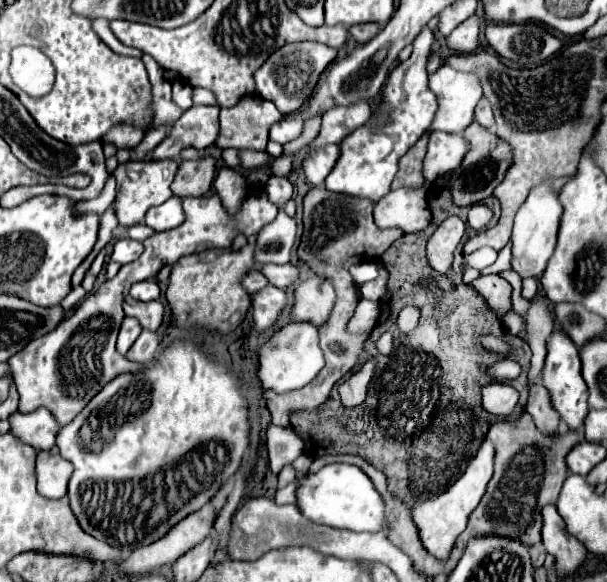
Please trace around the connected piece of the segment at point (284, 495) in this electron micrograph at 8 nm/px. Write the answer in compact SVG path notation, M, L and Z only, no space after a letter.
M292 482L292 484L288 484L286 488L278 490L274 502L276 502L276 504L296 504L296 486L298 486L298 484Z

